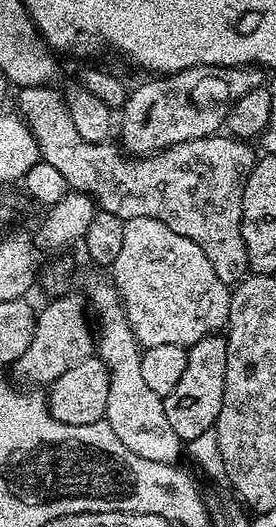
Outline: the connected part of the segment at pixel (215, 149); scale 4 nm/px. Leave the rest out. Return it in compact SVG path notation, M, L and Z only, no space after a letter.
M53 85L23 87L16 94L16 110L29 124L37 142L40 162L56 169L69 189L92 196L100 210L115 213L115 217L120 219L151 217L155 221L163 221L167 229L175 229L179 237L195 241L195 245L199 245L199 249L207 253L207 261L211 261L211 269L215 269L219 281L236 285L250 274L247 245L243 241L241 228L243 189L247 185L247 177L251 177L251 169L257 164L258 156L253 155L252 149L249 148L252 146L248 142L218 133L171 145L166 151L158 151L155 155L134 157L122 150L116 142L92 143L79 137L79 129L75 129L75 121L69 112L66 96L61 96Z

